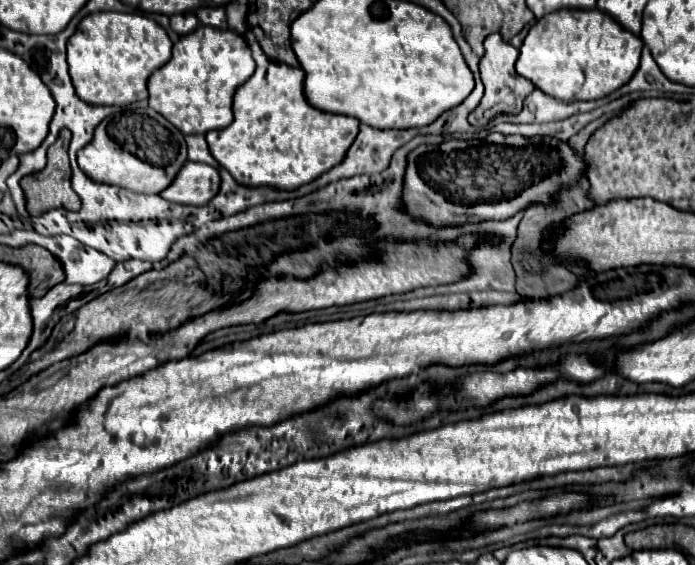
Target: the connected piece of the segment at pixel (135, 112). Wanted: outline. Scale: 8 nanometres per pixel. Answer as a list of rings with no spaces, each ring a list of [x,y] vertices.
[[[128,106],[106,116],[88,146],[78,152],[78,166],[96,182],[116,184],[134,192],[158,194],[186,162],[184,134],[148,106]]]

